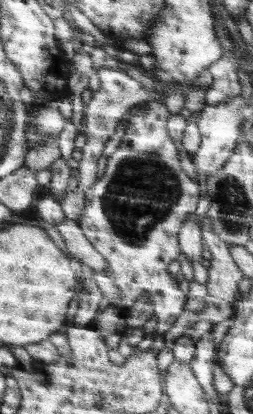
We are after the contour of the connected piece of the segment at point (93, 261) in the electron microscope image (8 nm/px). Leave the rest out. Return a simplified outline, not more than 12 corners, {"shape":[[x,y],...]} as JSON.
{"shape":[[75,221],[53,226],[69,253],[93,272],[105,272],[107,261],[93,248]]}

